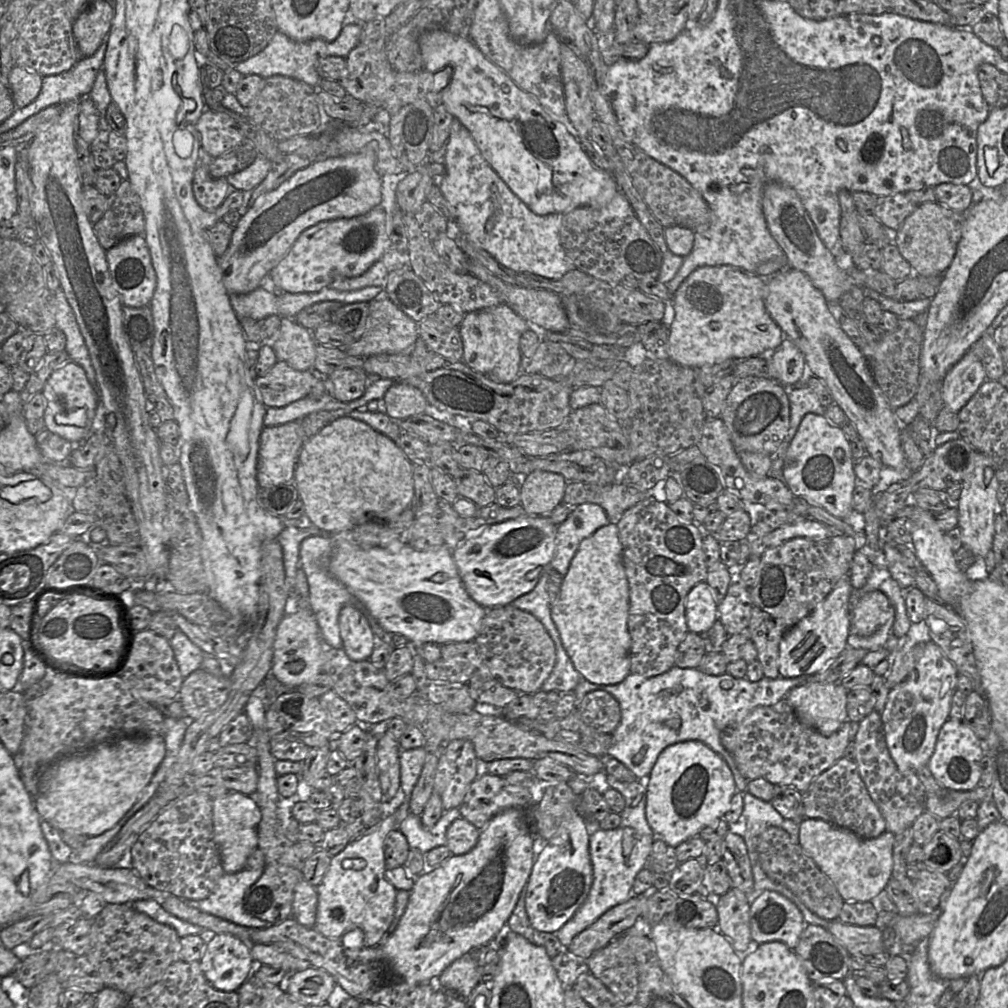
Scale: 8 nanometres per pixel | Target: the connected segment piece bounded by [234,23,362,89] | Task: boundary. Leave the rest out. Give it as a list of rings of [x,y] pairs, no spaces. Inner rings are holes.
[[[350,23],[343,25],[340,34],[333,41],[319,38],[297,41],[278,30],[261,52],[237,63],[234,67],[243,76],[256,74],[265,79],[274,75],[281,75],[303,81],[317,89],[322,80],[317,72],[319,60],[328,56],[346,58],[350,51],[360,43],[361,31],[362,23]]]

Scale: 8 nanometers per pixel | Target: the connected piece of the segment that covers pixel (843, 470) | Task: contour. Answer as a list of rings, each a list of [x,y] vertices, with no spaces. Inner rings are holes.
[[[807,413],[792,439],[782,468],[782,479],[791,492],[801,501],[809,505],[819,506],[837,518],[845,518],[852,511],[853,491],[857,484],[850,441],[846,438],[841,427],[831,423],[824,415]]]

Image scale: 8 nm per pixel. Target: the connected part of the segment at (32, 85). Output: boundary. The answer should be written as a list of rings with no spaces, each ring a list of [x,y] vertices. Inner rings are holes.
[[[15,65],[7,77],[7,86],[16,108],[30,104],[39,94],[42,77],[35,71]]]

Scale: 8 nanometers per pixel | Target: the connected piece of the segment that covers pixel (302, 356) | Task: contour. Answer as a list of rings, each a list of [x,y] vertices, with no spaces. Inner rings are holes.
[[[281,318],[280,328],[269,345],[278,361],[286,362],[298,371],[313,369],[317,346],[313,331],[302,327],[294,319]]]

